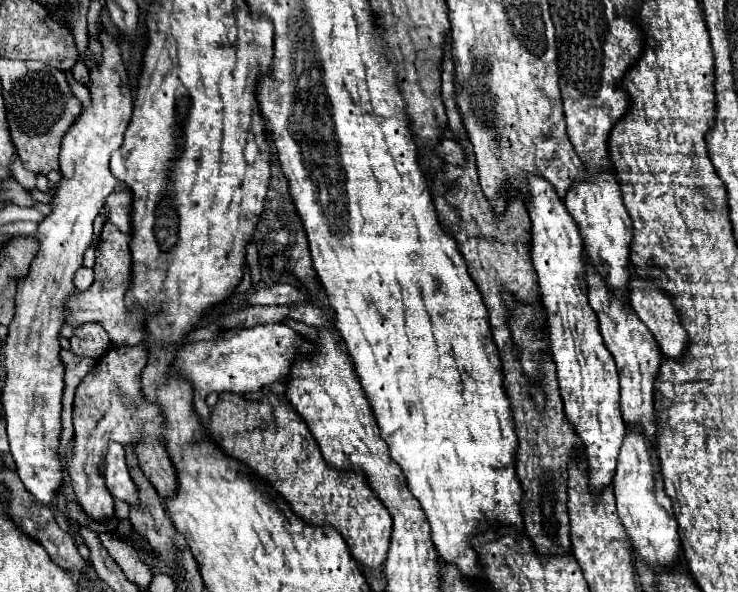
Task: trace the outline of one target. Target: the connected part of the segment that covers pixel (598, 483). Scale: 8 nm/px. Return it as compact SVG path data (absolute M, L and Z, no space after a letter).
M542 176L528 178L528 214L532 220L532 262L538 272L542 304L548 320L550 352L556 362L560 394L568 422L586 446L586 460L590 468L590 488L600 494L614 478L618 452L626 434L626 424L620 414L620 384L616 362L606 350L600 336L598 318L586 298L586 278L582 278L584 244L576 222L568 214L556 190Z

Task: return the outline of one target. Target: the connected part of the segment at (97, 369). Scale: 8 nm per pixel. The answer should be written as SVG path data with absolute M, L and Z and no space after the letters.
M144 344L140 346L120 346L110 348L106 356L86 374L80 382L74 398L74 448L68 460L68 474L72 480L72 488L76 492L76 502L84 508L84 512L94 522L108 522L114 518L114 498L106 490L104 474L100 470L108 442L134 444L142 436L158 436L164 434L164 418L158 406L146 402L140 392L140 372L146 366L148 352Z

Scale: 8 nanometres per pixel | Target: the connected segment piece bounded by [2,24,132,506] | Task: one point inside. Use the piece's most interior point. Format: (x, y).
(32, 392)

